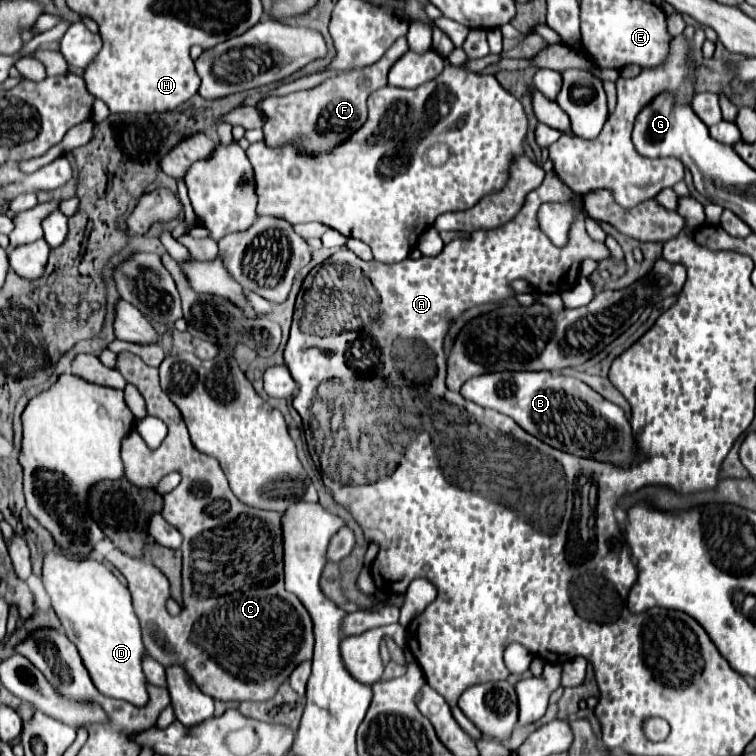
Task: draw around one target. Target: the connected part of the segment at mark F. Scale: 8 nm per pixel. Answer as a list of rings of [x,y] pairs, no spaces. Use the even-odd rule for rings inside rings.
[[[397,39],[395,45],[373,65],[363,69],[353,69],[351,73],[339,73],[333,79],[317,85],[309,91],[297,91],[283,97],[267,97],[261,101],[261,111],[267,115],[263,125],[263,141],[267,147],[283,147],[295,141],[297,137],[303,139],[301,149],[303,153],[319,155],[329,153],[343,141],[347,141],[357,129],[363,127],[367,121],[367,97],[387,85],[387,73],[393,67],[395,59],[401,59],[407,53],[407,39]]]

